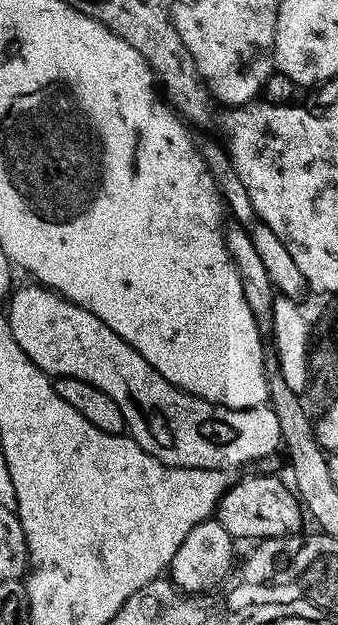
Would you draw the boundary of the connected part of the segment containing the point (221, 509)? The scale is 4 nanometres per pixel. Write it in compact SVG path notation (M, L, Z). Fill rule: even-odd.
M274 474L243 475L218 499L216 519L235 541L257 542L273 536L298 534L303 531L304 509L295 493L286 488Z

